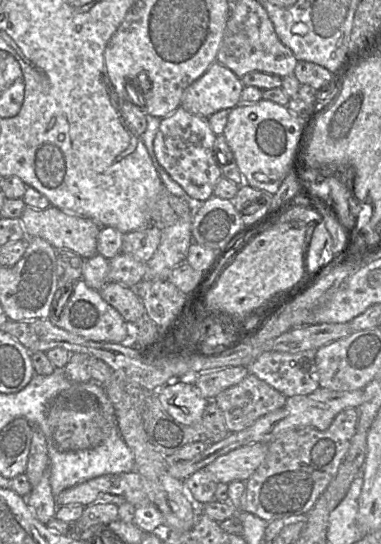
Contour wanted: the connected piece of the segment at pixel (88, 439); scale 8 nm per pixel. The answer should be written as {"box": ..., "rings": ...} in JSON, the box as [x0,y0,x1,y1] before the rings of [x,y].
{"box":[46,383,119,452],"rings":[[[74,383],[49,399],[46,403],[46,418],[53,433],[54,447],[60,452],[94,448],[110,435],[114,427],[119,431],[115,409],[104,387],[91,383]]]}

